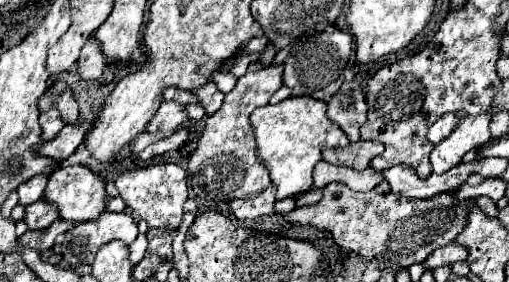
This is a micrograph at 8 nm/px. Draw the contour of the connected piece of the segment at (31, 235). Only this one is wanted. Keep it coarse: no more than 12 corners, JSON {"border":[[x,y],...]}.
{"border":[[58,220],[46,230],[26,230],[18,238],[22,246],[38,254],[54,246],[58,234],[72,222]]}

